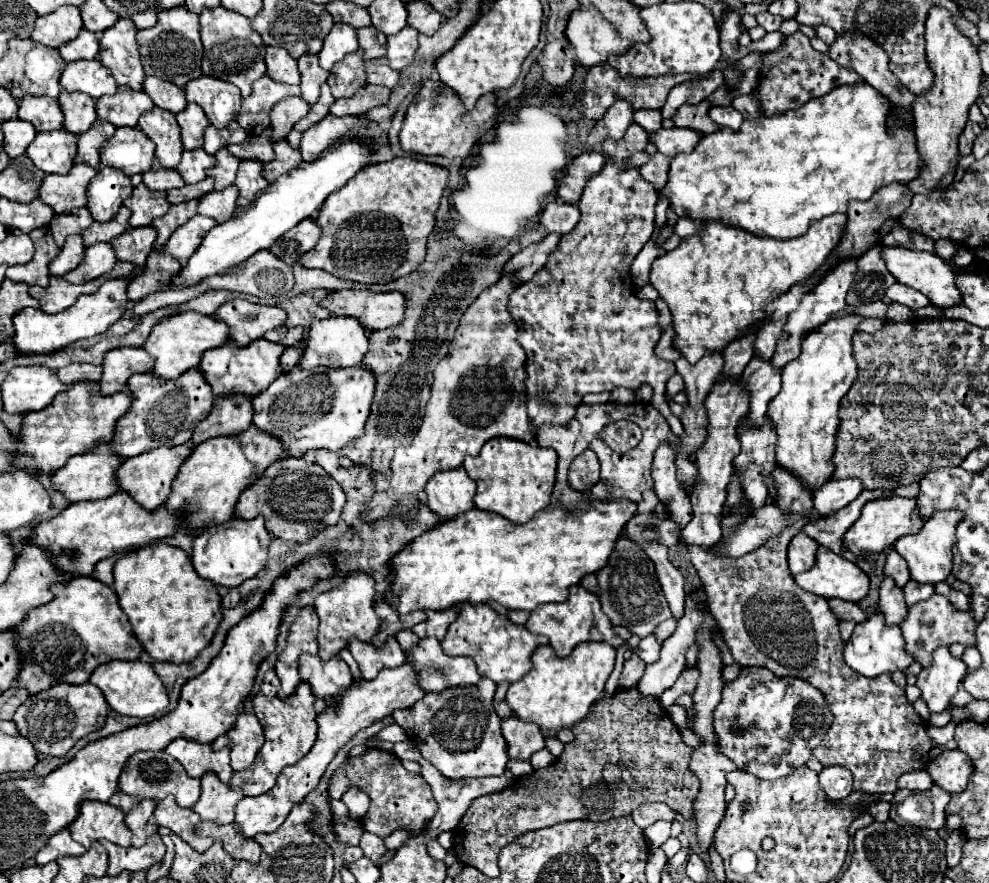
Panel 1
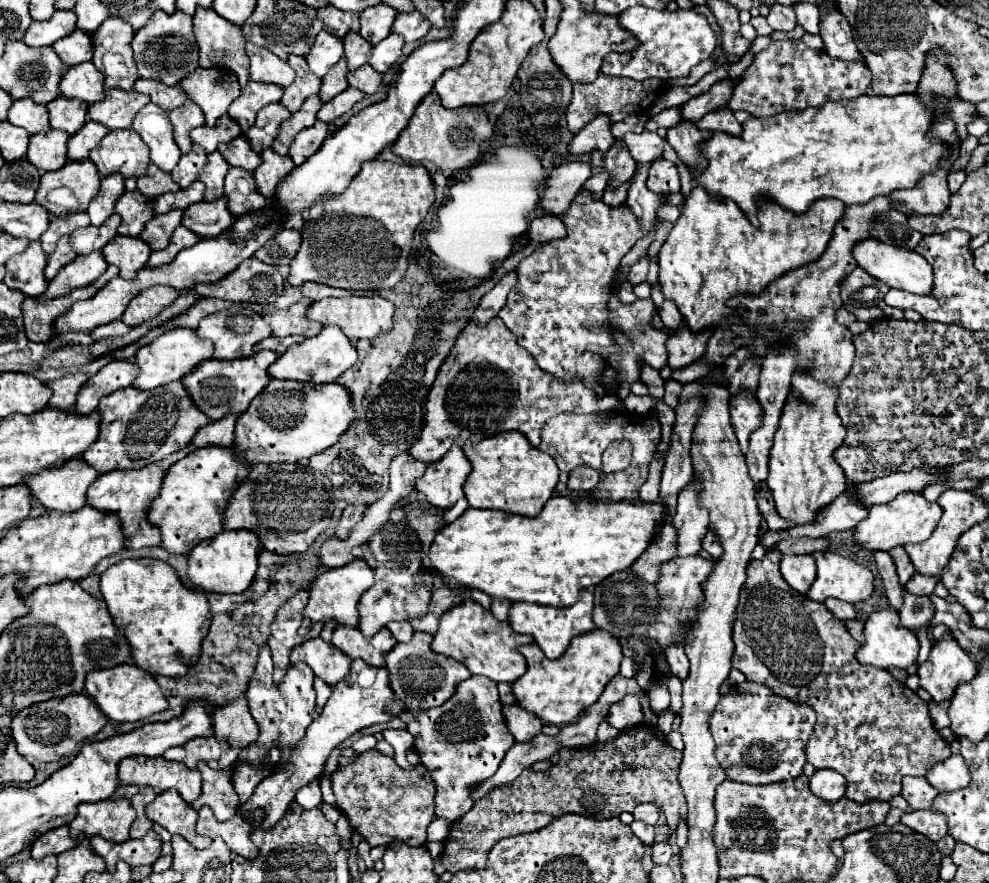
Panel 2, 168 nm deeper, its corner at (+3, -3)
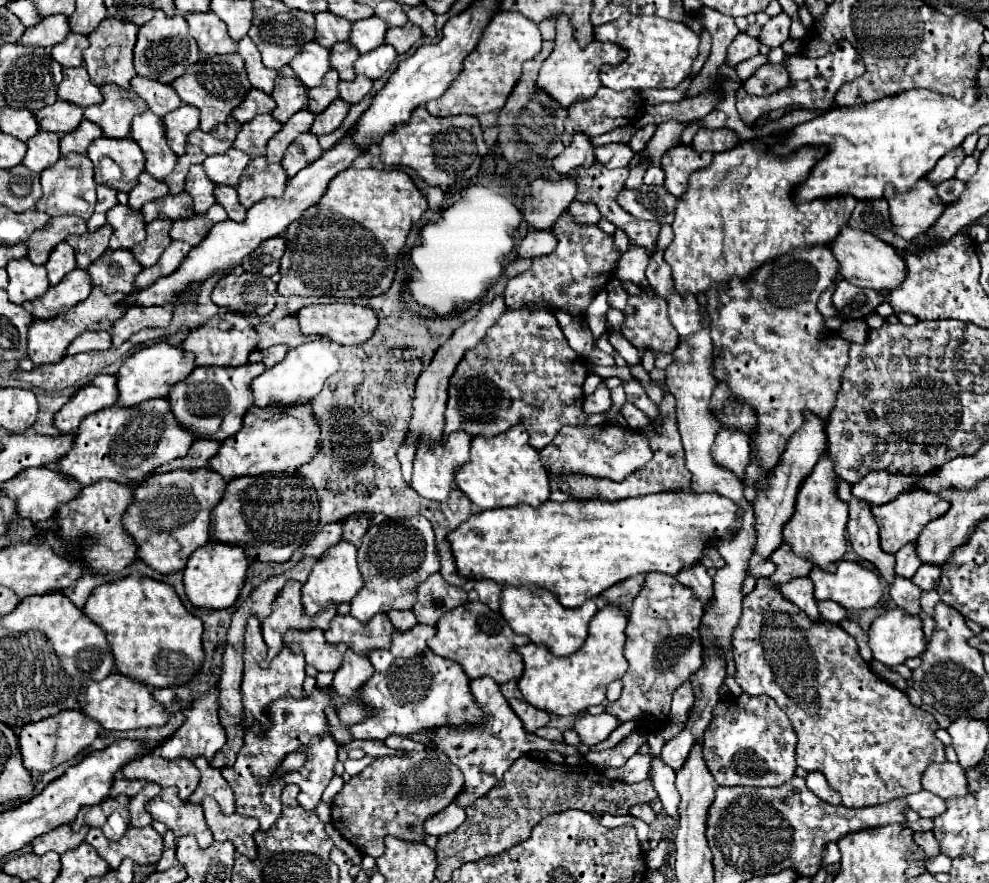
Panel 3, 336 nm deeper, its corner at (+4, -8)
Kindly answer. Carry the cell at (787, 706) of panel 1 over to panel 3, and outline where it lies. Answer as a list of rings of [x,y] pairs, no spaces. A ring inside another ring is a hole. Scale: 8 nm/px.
[[[766,696],[722,698],[704,732],[704,762],[718,786],[780,786],[794,776],[796,732],[778,704]]]

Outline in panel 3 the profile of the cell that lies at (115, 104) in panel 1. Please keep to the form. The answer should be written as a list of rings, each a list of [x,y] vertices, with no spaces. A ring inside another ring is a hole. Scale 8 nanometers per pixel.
[[[104,84],[100,90],[104,102],[88,106],[84,110],[84,116],[90,122],[96,122],[106,138],[126,138],[132,118],[148,110],[146,102],[136,96],[136,92],[124,90],[116,84]]]

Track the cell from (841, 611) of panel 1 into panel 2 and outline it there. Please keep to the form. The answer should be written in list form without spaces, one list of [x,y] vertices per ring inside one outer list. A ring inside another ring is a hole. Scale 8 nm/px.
[[[825,599],[825,607],[839,619],[839,621],[849,621],[849,619],[855,619],[857,613],[855,613],[855,607],[845,603],[845,601],[839,601],[839,599]]]

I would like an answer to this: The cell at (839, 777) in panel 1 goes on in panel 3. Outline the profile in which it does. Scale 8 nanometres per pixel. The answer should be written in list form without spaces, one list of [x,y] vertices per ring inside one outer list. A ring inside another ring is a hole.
[[[808,772],[806,776],[806,786],[824,802],[828,804],[840,804],[840,794],[836,790],[830,788],[830,784],[824,780],[824,776],[820,772]]]

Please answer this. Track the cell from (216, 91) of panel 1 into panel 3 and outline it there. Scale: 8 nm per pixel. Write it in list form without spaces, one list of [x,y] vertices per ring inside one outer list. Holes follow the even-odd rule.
[[[238,52],[230,56],[204,56],[200,54],[200,60],[186,68],[186,72],[172,82],[172,88],[178,92],[180,100],[184,104],[196,106],[200,110],[200,130],[210,132],[216,124],[220,124],[250,92],[252,84],[248,82],[244,60]]]

